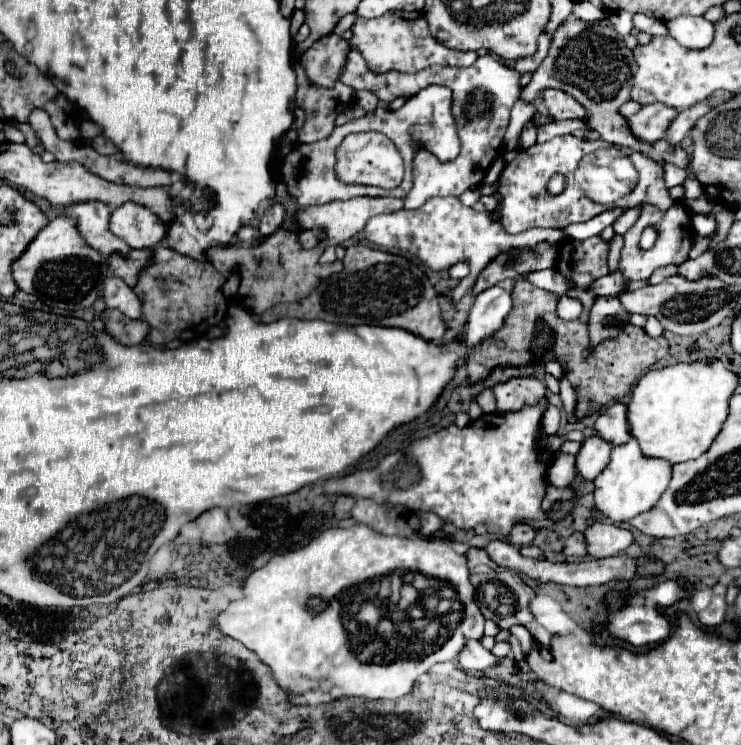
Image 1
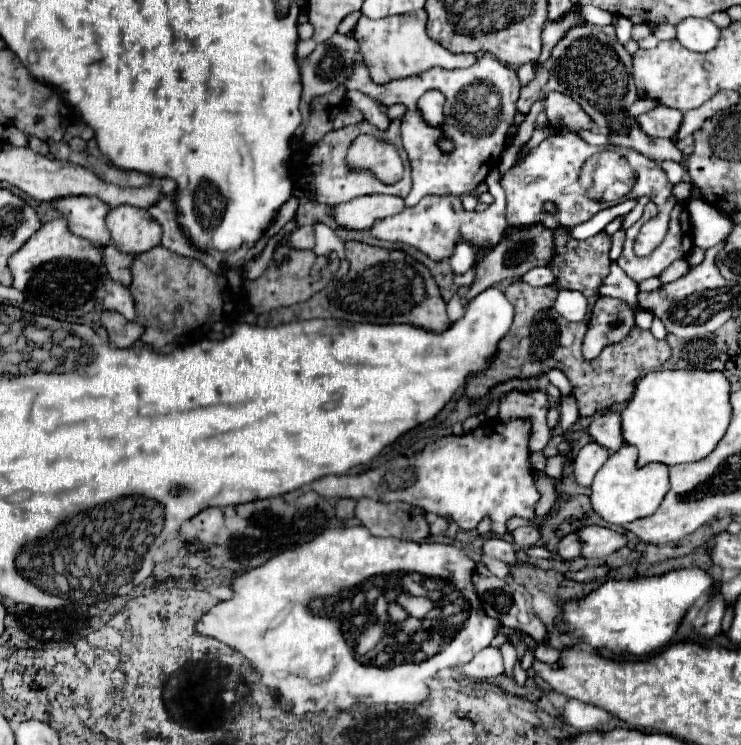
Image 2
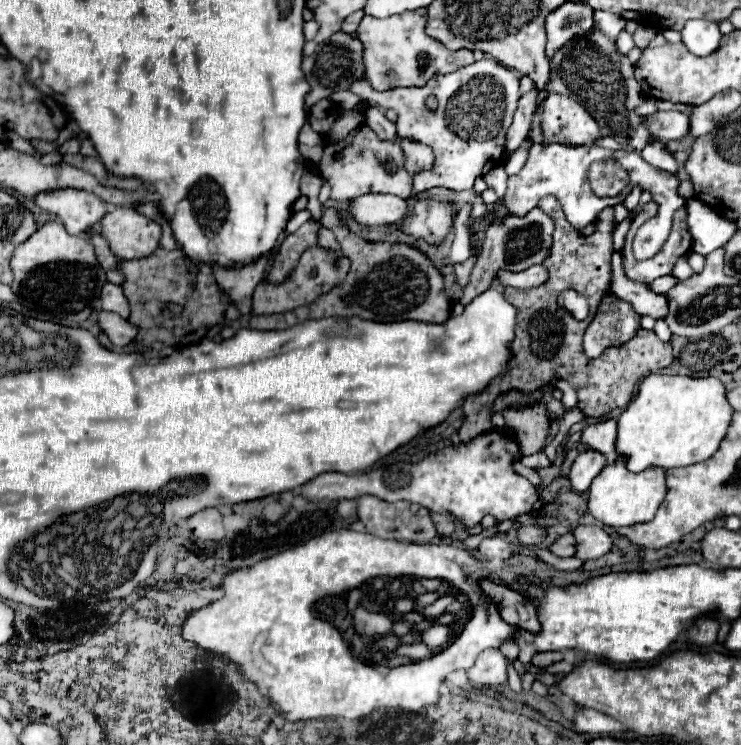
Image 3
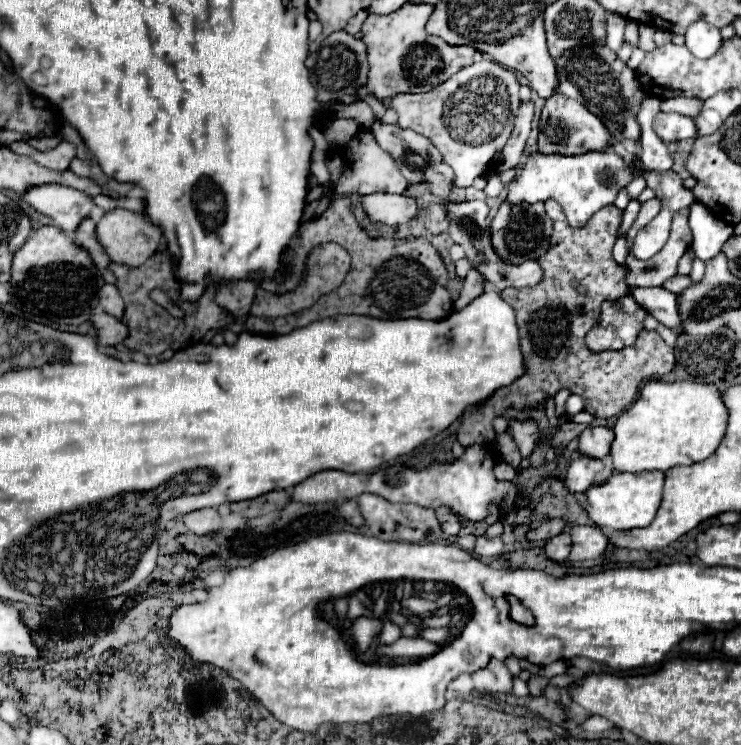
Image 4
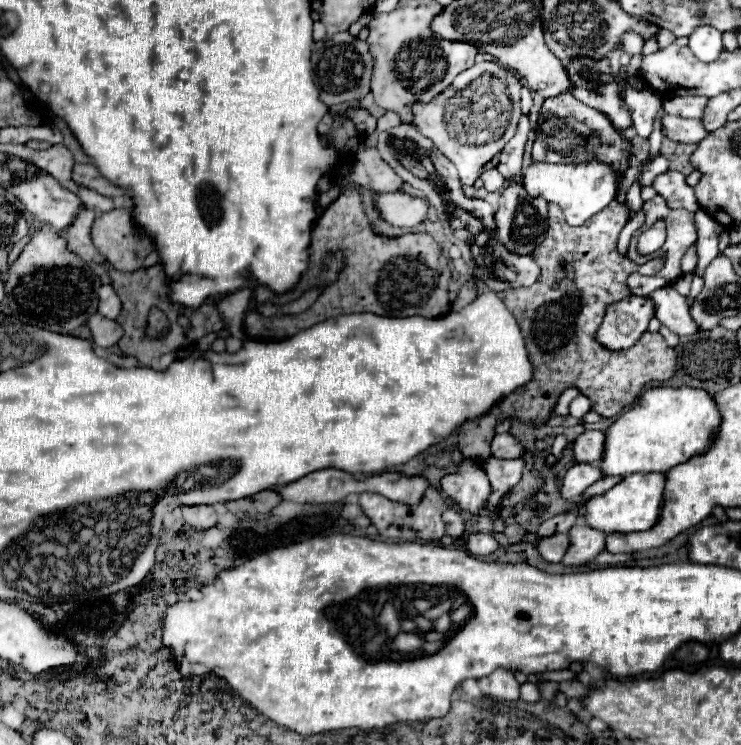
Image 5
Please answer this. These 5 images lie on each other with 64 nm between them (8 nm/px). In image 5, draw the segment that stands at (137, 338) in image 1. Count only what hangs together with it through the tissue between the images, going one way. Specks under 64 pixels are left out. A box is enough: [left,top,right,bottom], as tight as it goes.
[86,314,122,348]

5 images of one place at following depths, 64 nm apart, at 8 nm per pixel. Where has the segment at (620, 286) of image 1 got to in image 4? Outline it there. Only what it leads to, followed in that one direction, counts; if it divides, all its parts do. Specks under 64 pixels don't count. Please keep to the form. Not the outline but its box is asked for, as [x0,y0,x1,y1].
[614,234,684,334]

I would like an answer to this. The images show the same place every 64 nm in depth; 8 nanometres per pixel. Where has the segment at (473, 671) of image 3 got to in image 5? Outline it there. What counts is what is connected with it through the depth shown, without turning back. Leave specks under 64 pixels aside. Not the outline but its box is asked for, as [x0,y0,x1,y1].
[478,668,520,702]

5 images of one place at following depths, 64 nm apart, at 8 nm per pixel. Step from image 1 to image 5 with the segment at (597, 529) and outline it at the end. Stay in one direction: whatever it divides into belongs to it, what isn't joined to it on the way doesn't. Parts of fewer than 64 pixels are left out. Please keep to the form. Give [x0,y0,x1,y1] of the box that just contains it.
[562,526,604,566]

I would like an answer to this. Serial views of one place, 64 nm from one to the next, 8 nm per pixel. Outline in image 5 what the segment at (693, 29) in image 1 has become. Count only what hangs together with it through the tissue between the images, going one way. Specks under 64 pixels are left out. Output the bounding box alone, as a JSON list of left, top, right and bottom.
[688,26,724,62]

